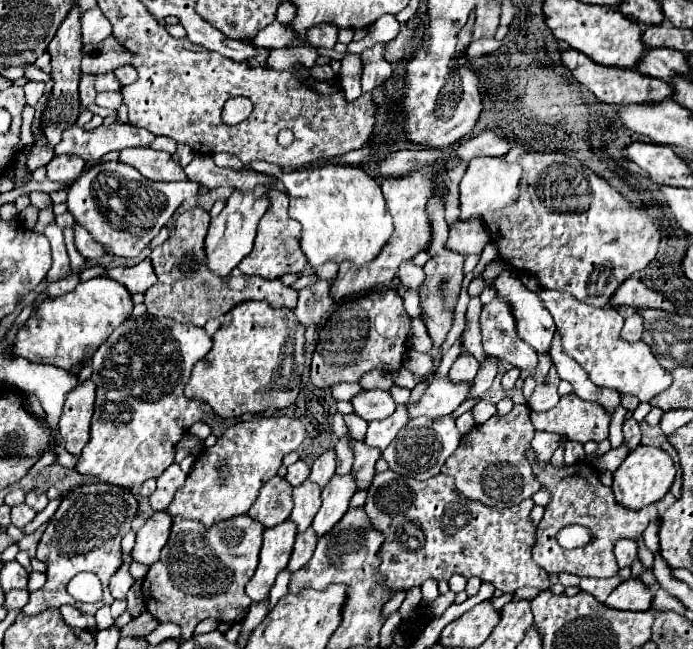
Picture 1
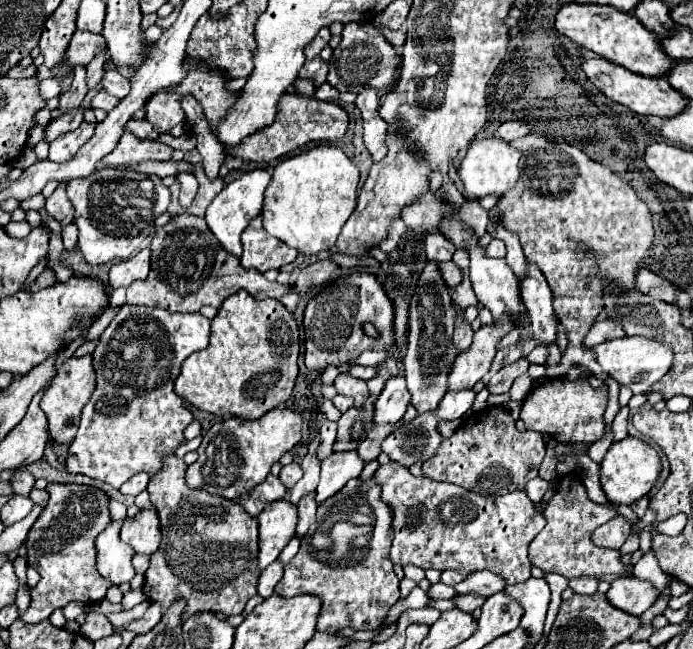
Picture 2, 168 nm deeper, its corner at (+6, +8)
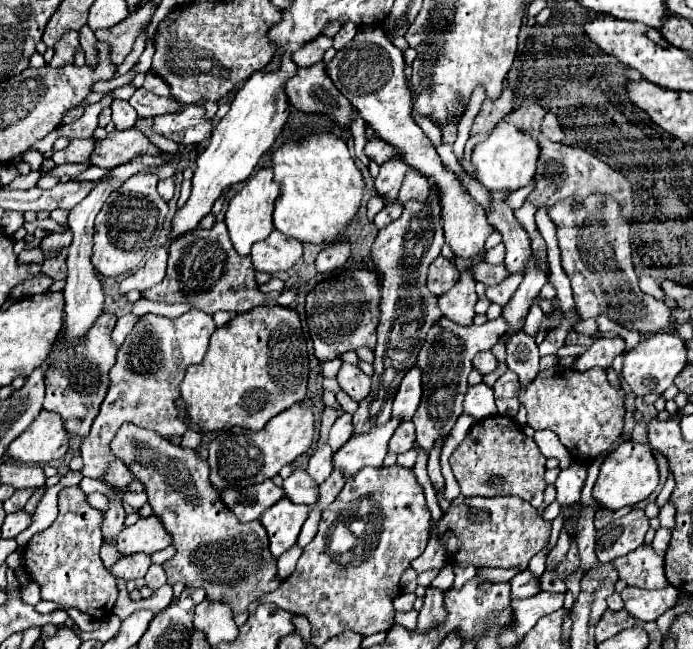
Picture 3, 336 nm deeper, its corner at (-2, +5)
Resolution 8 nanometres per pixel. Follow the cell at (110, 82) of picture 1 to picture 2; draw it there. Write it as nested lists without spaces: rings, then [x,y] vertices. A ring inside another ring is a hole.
[[[116,69],[112,71],[104,71],[104,77],[102,77],[102,85],[104,85],[104,91],[108,91],[110,95],[114,97],[126,97],[128,91],[130,91],[130,81],[126,77],[122,77]]]

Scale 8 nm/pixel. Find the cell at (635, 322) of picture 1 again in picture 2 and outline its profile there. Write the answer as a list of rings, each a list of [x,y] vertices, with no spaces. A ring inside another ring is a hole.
[[[606,319],[606,321],[600,321],[600,323],[596,321],[590,329],[590,333],[586,335],[584,345],[590,349],[590,347],[594,347],[594,345],[606,341],[606,339],[618,339],[618,337],[624,337],[624,335],[626,333],[624,333],[624,329],[618,321],[612,321],[612,319]]]

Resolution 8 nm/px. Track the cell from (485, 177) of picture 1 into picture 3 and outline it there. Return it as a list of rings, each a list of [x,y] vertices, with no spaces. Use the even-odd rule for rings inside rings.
[[[502,120],[492,128],[486,140],[476,144],[472,152],[472,164],[478,172],[478,182],[482,182],[490,192],[496,192],[496,190],[514,192],[526,186],[534,178],[538,156],[540,156],[538,142],[518,126]]]

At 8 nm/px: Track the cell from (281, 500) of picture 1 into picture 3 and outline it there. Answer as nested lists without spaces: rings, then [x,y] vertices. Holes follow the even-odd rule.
[[[272,480],[262,484],[254,484],[242,490],[224,488],[220,490],[220,500],[226,508],[230,508],[240,522],[252,522],[262,516],[272,504],[276,504],[284,496],[284,490],[278,488]]]

